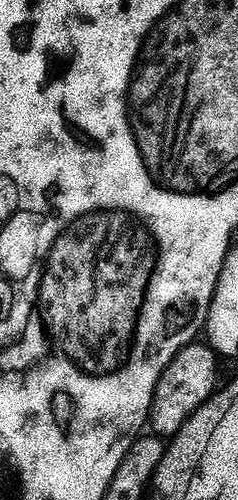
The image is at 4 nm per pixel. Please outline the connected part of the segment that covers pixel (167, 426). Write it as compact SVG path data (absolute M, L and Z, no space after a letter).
M194 343L180 349L172 363L161 373L157 390L153 392L151 429L158 438L172 439L183 428L184 423L205 401L213 396L217 384L218 354L205 343Z

